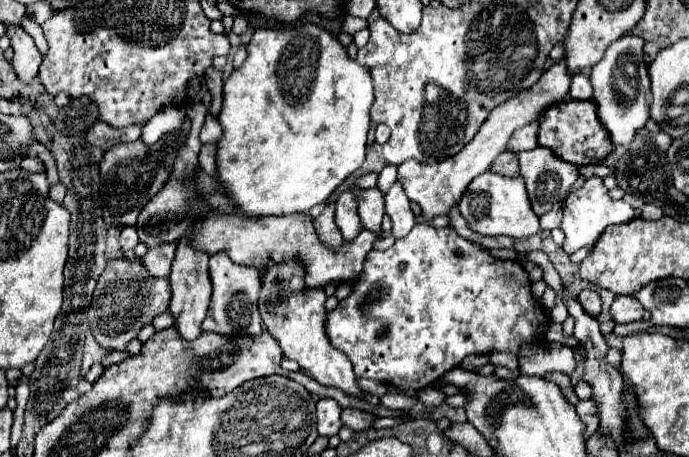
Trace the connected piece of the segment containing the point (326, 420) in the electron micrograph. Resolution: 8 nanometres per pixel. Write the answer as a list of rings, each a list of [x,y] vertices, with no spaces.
[[[321,398],[317,402],[317,432],[321,436],[333,436],[341,426],[341,406],[333,398]]]

